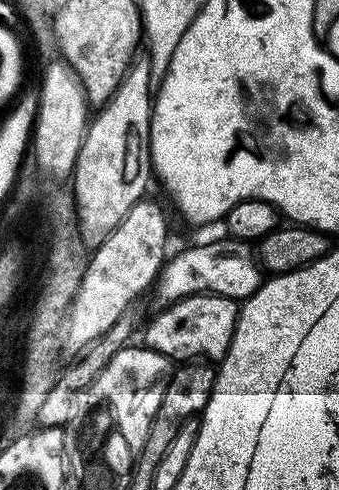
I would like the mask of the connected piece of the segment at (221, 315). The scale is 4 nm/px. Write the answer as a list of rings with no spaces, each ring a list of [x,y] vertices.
[[[194,293],[191,297],[183,297],[158,310],[160,313],[148,323],[143,333],[142,344],[175,363],[192,359],[218,362],[229,351],[240,308],[240,302],[220,293]]]

